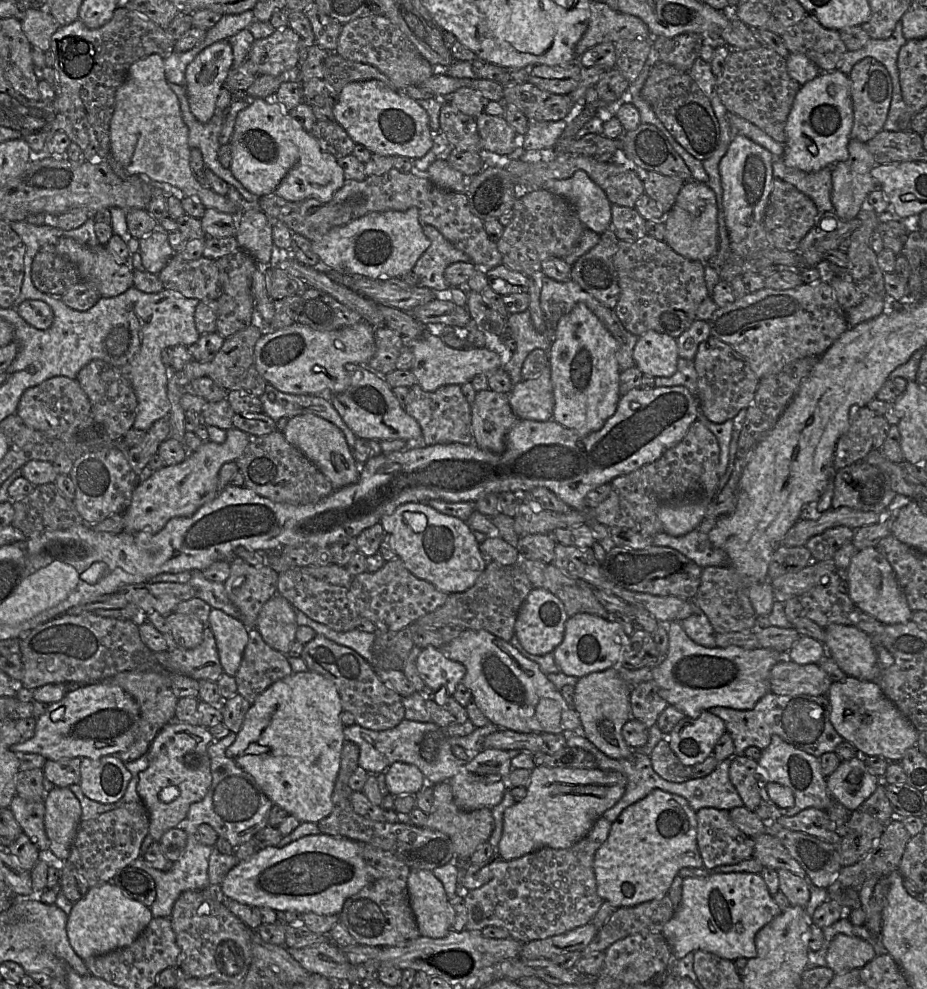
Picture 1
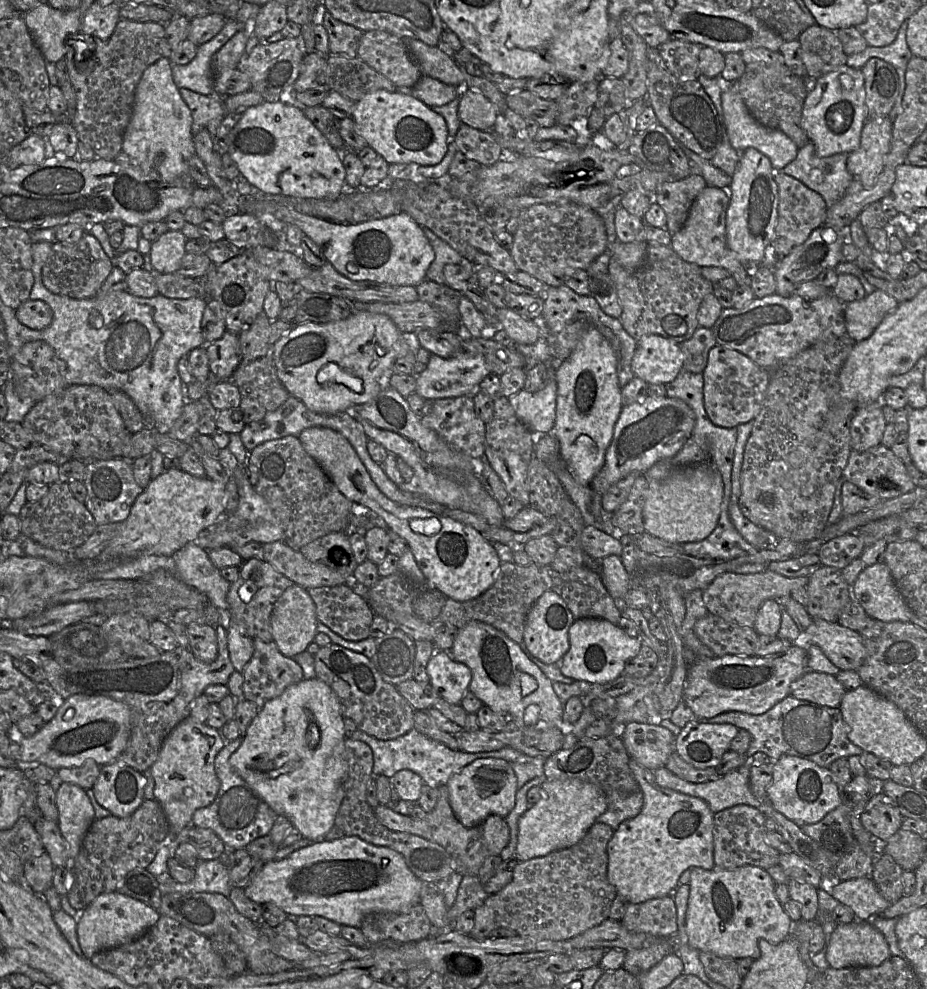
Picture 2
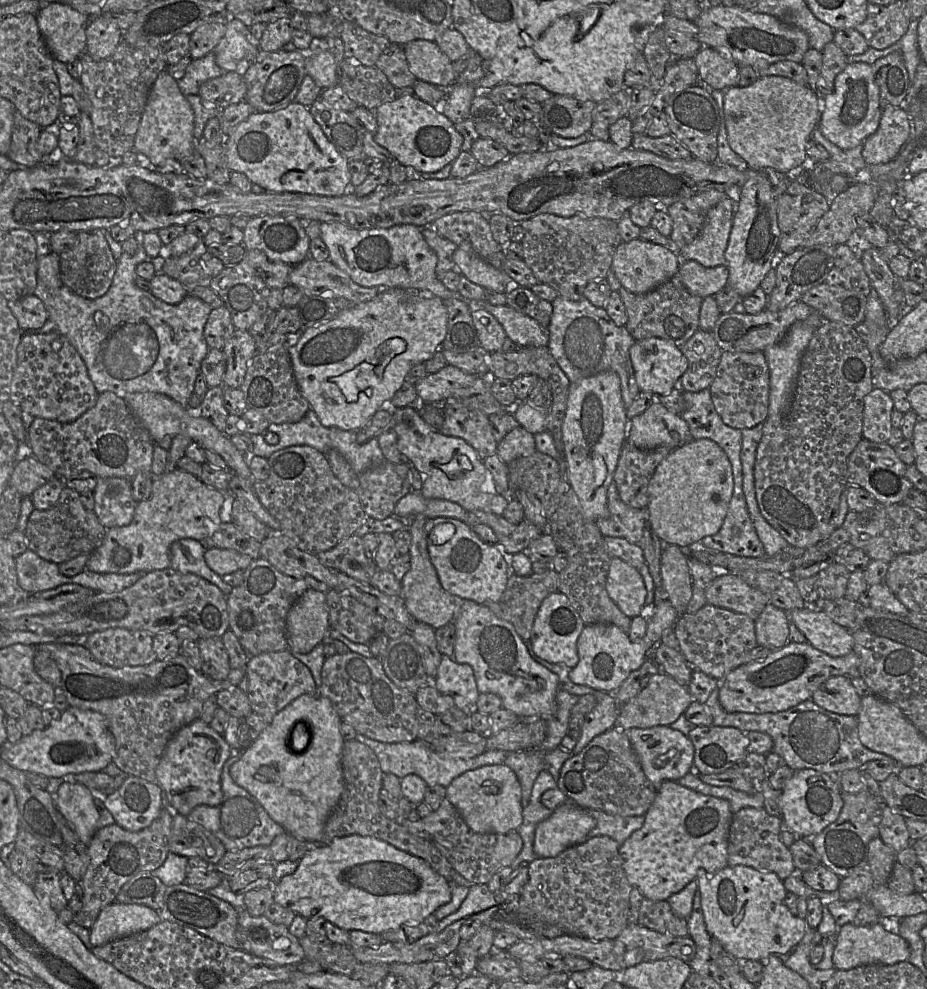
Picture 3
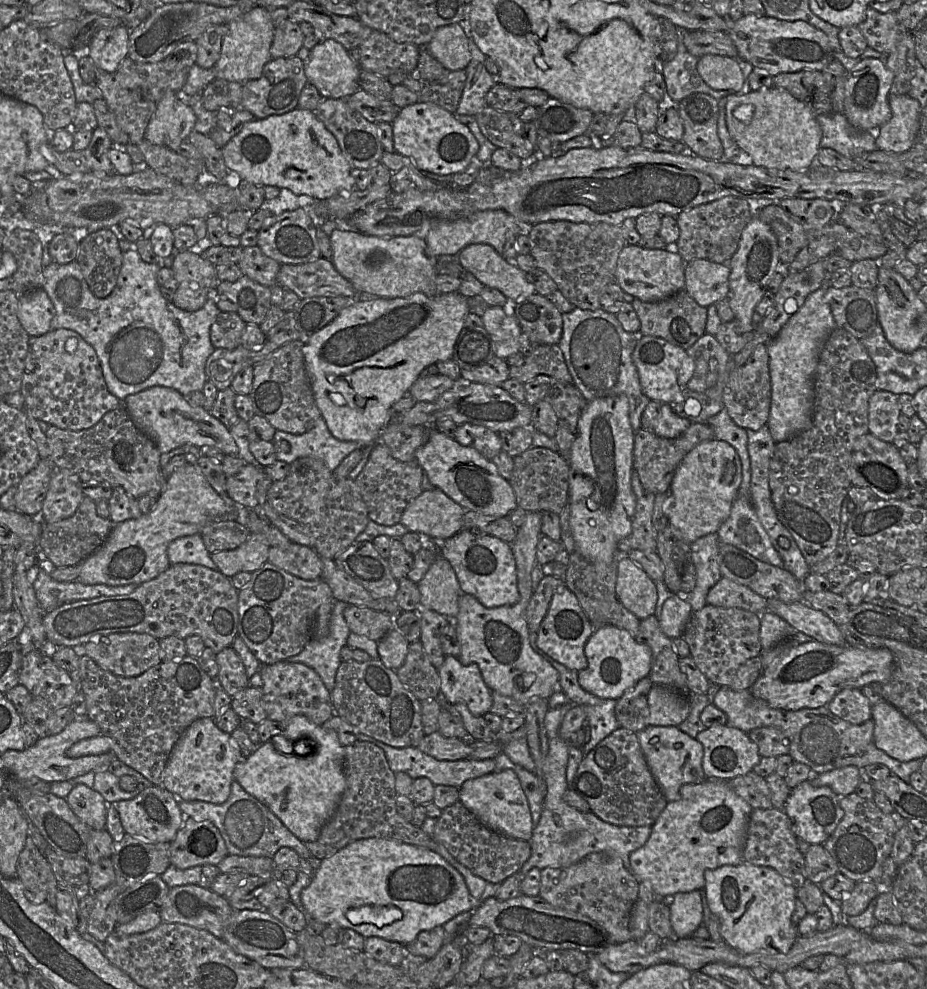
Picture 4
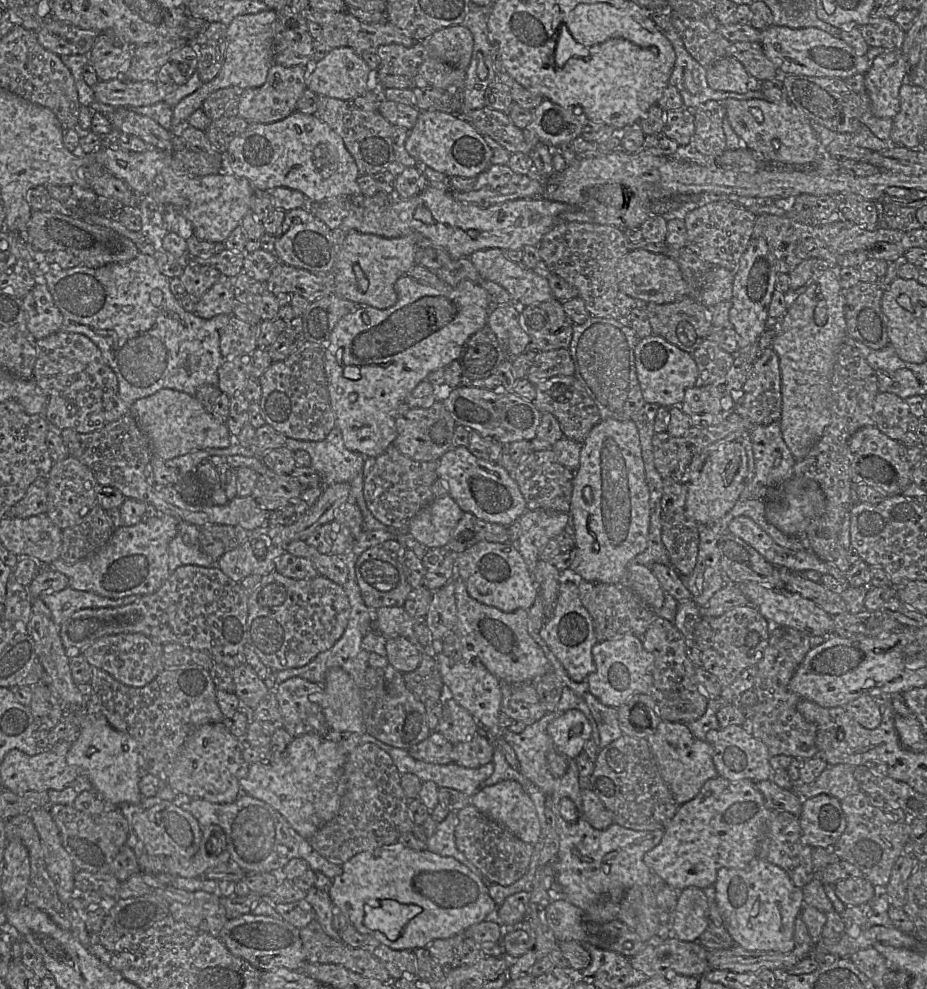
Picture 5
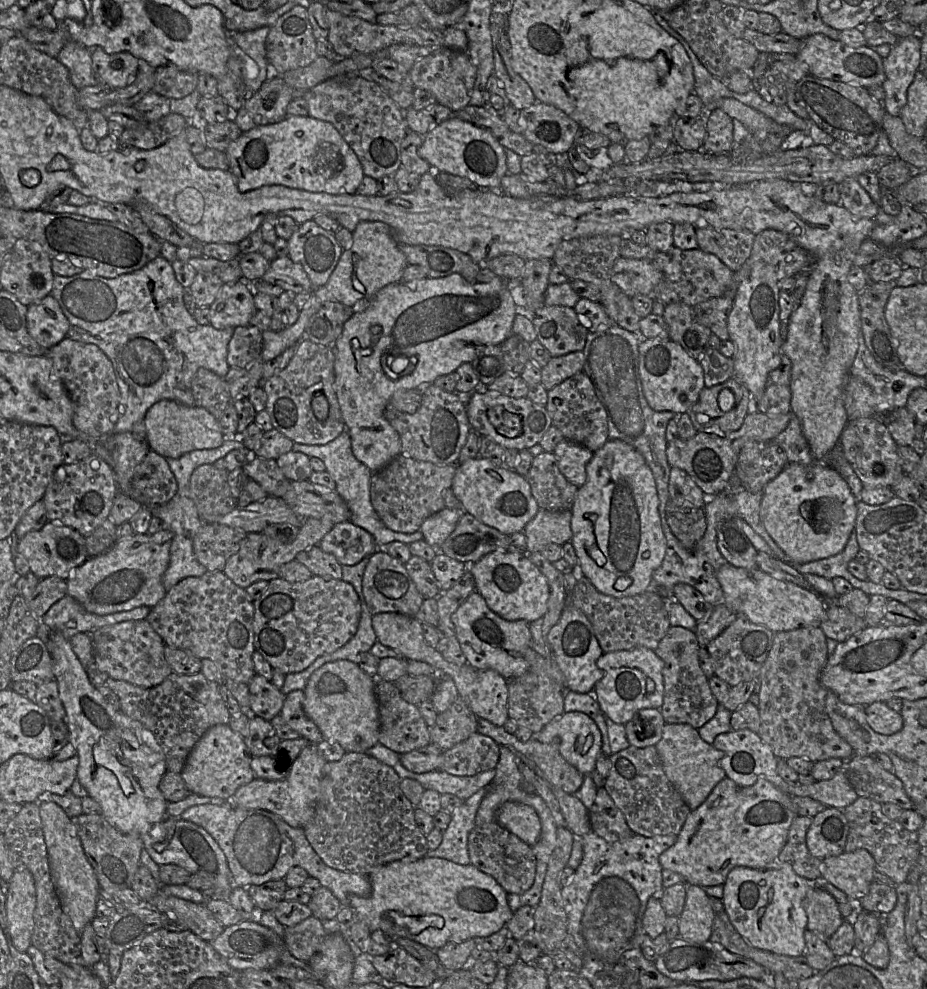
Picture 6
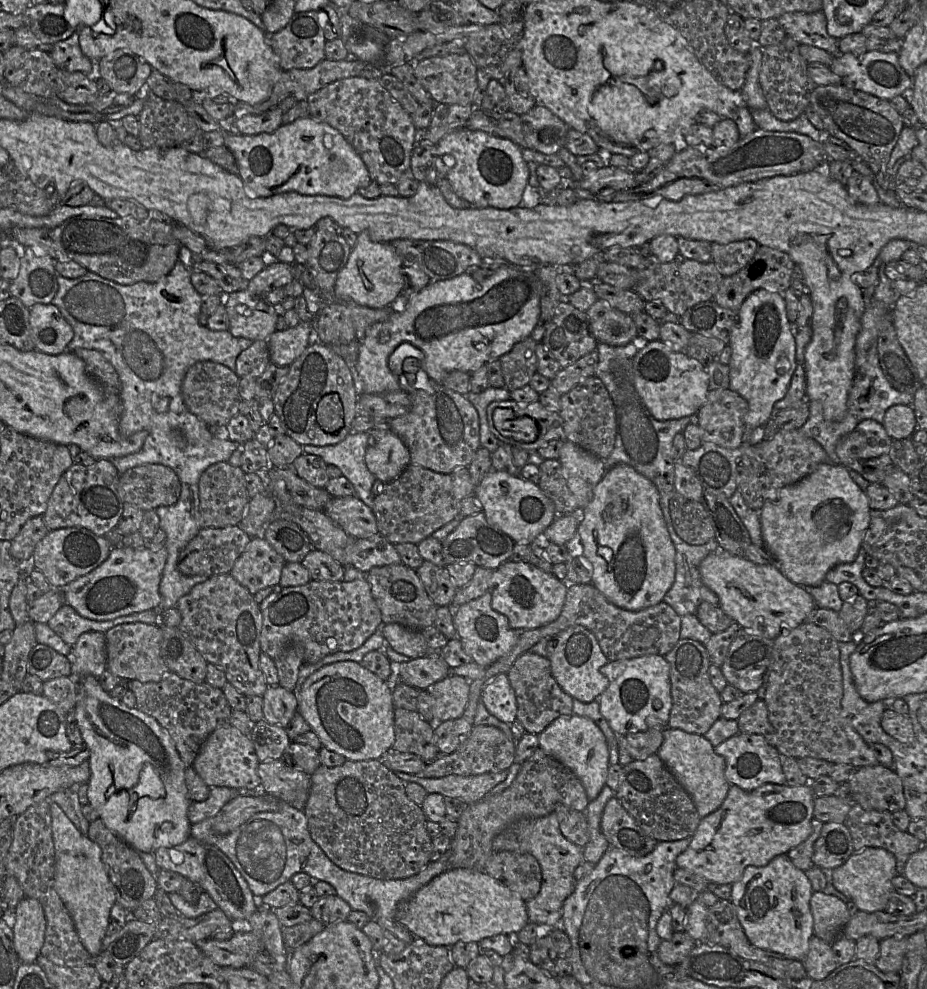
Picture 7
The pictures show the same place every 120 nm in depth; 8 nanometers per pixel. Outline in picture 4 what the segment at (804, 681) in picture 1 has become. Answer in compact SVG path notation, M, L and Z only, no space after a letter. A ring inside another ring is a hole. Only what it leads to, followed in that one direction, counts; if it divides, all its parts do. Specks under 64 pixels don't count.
M857 688L841 690L825 706L837 717L854 725L872 719L872 704Z

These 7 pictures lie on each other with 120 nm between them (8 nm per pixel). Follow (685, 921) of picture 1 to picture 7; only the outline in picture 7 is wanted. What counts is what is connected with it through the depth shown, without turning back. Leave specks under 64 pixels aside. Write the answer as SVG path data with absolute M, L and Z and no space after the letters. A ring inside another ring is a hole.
M786 854L774 857L766 866L747 866L741 879L732 884L731 899L740 924L750 943L763 950L803 961L809 951L809 940L814 936L810 909L812 886L805 872L793 865Z

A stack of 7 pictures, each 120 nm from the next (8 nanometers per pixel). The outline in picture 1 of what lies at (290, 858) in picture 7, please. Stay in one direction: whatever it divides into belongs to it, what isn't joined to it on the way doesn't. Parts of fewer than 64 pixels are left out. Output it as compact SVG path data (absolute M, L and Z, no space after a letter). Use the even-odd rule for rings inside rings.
M230 732L226 737L214 740L209 745L211 786L203 800L190 806L186 822L189 824L190 832L192 829L197 831L201 824L209 824L219 836L225 838L234 847L238 847L269 825L270 810L274 803L249 773L226 756L227 748L235 739L236 733Z

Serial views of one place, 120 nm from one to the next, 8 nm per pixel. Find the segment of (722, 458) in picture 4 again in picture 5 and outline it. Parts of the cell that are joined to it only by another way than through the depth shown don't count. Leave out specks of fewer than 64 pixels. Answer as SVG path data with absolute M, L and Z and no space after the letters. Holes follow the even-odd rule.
M739 442L720 445L706 459L703 467L687 485L686 515L698 525L711 525L725 516L737 503L746 486L747 454Z

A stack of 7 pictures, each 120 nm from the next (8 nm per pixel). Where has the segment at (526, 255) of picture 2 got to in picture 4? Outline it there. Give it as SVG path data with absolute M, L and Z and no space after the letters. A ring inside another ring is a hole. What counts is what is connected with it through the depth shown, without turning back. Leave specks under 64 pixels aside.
M554 220L554 221L548 221L548 222L541 222L541 223L537 223L537 224L532 225L532 228L531 228L531 231L530 231L528 237L529 237L529 240L530 240L530 255L535 260L536 268L539 268L539 269L545 271L555 281L555 283L557 284L558 290L563 294L563 296L565 298L567 298L576 307L581 308L583 310L598 310L598 309L601 309L601 304L600 304L599 299L600 299L600 296L601 296L604 288L608 284L610 284L612 282L615 282L614 273L615 273L615 268L616 268L618 256L619 256L621 250L623 249L623 247L625 245L631 245L631 244L628 244L628 243L626 244L625 238L623 236L623 229L622 229L621 225L610 225L610 224L603 223L603 222L595 222L595 223L573 223L573 222L570 222L570 221L563 221L563 220Z

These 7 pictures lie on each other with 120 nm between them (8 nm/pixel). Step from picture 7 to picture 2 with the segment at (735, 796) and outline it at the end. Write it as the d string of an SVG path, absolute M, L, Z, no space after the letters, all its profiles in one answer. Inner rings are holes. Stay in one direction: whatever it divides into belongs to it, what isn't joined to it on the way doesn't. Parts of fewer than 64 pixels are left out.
M634 759L629 767L644 795L644 807L634 818L614 830L607 845L607 879L628 904L671 896L679 886L681 874L694 867L713 870L714 813L701 799L682 794L657 784L653 772Z

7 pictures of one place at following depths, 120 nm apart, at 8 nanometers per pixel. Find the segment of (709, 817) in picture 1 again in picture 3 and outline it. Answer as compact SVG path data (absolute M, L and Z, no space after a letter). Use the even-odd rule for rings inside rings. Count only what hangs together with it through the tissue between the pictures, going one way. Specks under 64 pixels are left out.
M743 808L732 815L728 832L728 866L744 865L775 873L782 881L796 869L789 847L780 840L782 818L768 814L764 808Z

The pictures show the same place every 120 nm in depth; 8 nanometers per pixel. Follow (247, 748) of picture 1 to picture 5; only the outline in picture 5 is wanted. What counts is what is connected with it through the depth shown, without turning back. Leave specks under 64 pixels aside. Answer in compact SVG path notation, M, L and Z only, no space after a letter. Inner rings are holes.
M303 734L293 738L285 751L272 752L269 762L251 764L247 775L240 781L241 793L269 804L300 836L309 839L339 811L341 799L346 791L346 758L343 750L338 748L333 741L316 734Z

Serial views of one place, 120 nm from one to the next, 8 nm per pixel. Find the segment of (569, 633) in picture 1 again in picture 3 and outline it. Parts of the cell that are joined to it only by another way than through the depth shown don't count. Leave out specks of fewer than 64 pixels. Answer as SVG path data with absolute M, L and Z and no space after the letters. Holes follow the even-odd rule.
M669 601L655 606L655 614L648 619L646 634L640 642L633 642L628 634L612 624L585 625L578 640L578 664L570 670L569 678L578 685L586 685L597 691L615 693L631 672L639 669L648 657L653 658L653 651L661 643L664 631L672 629L679 614Z

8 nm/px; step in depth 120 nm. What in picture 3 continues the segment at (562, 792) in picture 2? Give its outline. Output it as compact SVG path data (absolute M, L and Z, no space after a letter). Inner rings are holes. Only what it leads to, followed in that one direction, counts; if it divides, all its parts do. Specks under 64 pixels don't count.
M568 800L537 825L533 851L538 858L558 856L568 848L584 843L595 826L596 820L586 809Z

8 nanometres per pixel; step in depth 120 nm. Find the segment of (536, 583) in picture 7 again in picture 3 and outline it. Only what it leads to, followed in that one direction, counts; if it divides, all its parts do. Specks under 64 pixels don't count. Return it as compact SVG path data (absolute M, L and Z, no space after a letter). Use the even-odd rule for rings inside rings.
M427 518L425 533L430 561L441 586L449 594L478 604L496 602L503 594L509 577L507 555L498 545L481 540L472 527L453 518Z

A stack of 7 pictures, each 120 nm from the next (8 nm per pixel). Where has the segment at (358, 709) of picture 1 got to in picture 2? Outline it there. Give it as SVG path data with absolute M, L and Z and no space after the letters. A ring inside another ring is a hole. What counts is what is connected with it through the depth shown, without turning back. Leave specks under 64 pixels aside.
M334 643L320 647L314 659L317 678L332 688L341 704L343 717L352 719L358 730L380 740L391 740L414 728L415 710L395 685L382 678L371 659Z

